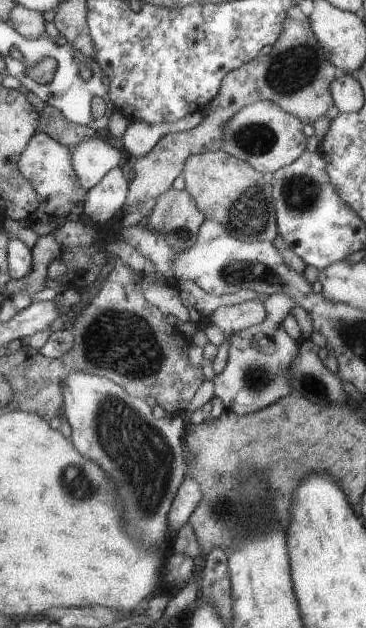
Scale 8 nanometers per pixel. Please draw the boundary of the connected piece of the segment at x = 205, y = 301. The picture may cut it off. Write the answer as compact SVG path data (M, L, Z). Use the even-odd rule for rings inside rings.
M179 280L175 284L180 293L180 300L188 308L189 319L199 326L205 326L212 311L218 307L232 306L242 301L256 299L256 293L253 290L240 290L233 294L214 296L203 293L198 285L189 280Z

